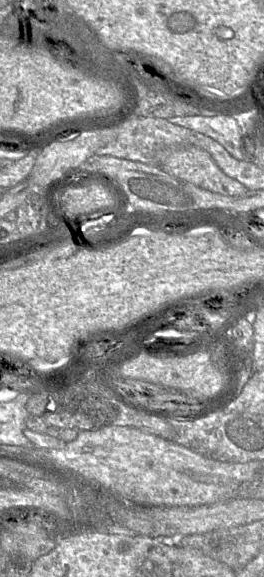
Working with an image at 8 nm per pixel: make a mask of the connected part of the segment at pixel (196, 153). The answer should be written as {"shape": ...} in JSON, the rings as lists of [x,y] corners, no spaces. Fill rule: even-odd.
{"shape":[[[196,146],[177,147],[166,153],[161,170],[169,175],[192,183],[200,188],[226,196],[239,196],[247,192],[247,188],[234,178],[227,176],[215,163],[210,154]]]}

